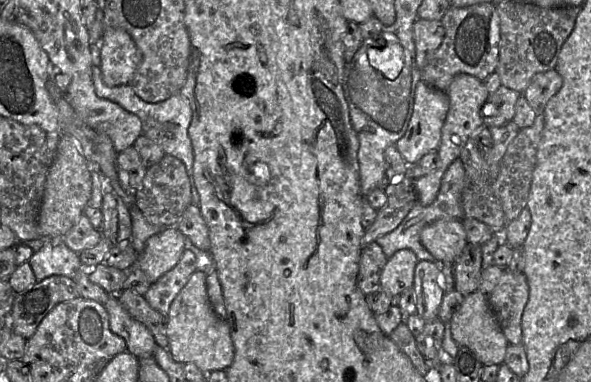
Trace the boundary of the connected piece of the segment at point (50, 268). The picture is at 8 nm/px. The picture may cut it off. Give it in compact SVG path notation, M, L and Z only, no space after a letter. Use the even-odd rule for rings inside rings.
M46 240L44 246L29 259L37 282L52 275L74 278L83 268L78 253L72 251L63 240Z

